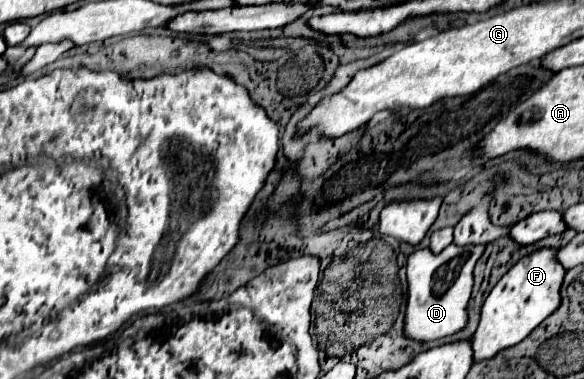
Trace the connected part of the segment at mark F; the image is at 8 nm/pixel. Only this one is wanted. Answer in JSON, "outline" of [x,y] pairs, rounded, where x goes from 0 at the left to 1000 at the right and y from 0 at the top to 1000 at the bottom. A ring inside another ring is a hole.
{"outline":[[[930,652],[899,673],[889,694],[882,694],[841,763],[837,784],[824,815],[824,847],[810,884],[810,926],[813,953],[837,947],[851,926],[885,910],[896,889],[902,889],[926,847],[933,847],[947,821],[961,805],[961,752],[967,731],[967,704],[954,689],[957,657]]]}

